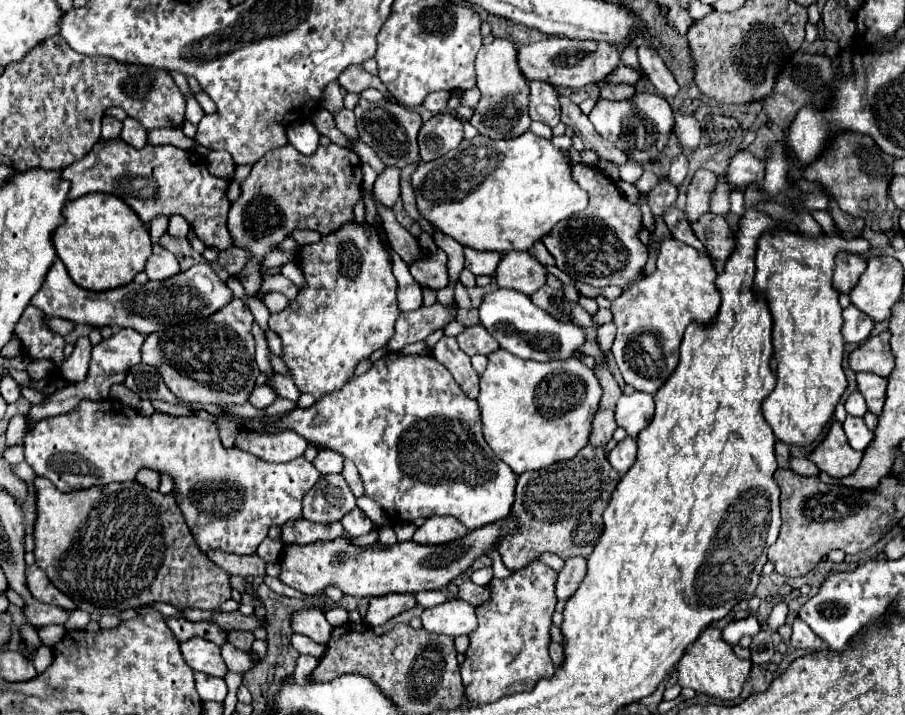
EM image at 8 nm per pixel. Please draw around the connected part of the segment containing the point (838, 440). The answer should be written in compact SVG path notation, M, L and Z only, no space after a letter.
M834 422L824 442L818 444L818 448L808 458L832 478L844 478L850 476L860 466L862 454L850 448L842 424Z

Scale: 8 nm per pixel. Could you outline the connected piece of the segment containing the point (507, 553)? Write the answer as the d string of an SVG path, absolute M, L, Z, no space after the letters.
M606 362L596 364L594 372L602 386L602 398L592 422L590 442L572 460L518 476L516 500L512 506L512 512L518 516L518 532L506 536L506 540L498 544L498 552L508 570L520 570L528 562L538 560L544 552L554 552L564 560L572 556L588 558L602 534L602 512L620 480L620 474L608 464L606 442L616 430L614 408L622 390Z

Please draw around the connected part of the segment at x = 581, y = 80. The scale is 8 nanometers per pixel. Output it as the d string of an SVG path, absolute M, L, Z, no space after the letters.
M546 38L530 46L520 46L518 64L528 80L546 80L554 86L582 88L590 82L606 80L606 76L620 64L620 50L608 42L596 42L592 52L592 40L572 40L572 38Z

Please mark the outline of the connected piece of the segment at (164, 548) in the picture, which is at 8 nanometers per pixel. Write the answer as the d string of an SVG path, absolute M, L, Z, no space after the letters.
M36 478L38 518L34 526L36 564L46 572L52 584L76 604L88 602L96 608L130 610L148 602L168 602L180 610L200 608L216 610L230 598L230 574L202 554L182 520L174 494L160 494L138 482L114 482L76 492L60 492L50 480Z

